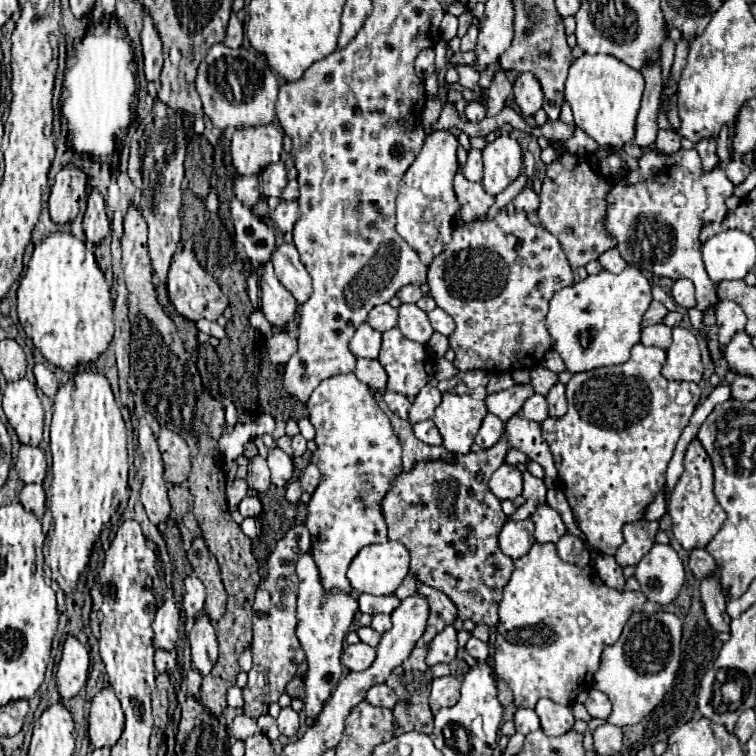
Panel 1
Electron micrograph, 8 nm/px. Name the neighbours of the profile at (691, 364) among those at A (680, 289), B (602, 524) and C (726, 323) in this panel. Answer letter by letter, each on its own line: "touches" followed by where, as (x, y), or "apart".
A: apart
B: touches (662, 367)
C: apart

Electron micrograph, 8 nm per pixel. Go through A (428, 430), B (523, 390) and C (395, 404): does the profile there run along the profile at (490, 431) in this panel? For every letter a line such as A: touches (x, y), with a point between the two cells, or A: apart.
A: apart
B: touches (497, 416)
C: apart

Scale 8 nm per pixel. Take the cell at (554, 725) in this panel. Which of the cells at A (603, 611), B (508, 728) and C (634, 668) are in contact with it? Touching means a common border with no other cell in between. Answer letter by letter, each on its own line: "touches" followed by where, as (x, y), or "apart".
A: touches (552, 701)
B: apart
C: apart

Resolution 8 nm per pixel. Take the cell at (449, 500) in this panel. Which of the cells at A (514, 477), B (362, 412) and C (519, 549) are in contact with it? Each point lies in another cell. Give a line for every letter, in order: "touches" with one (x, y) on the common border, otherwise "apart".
A: touches (488, 483)
B: touches (380, 505)
C: touches (500, 546)

